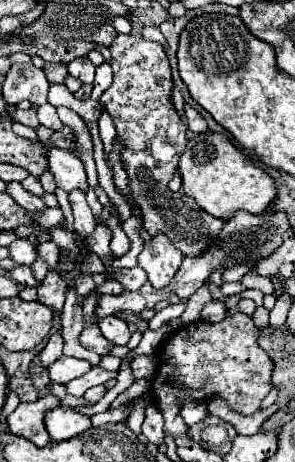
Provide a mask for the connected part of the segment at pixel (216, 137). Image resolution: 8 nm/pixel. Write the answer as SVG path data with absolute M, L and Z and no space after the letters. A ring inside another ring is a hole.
M219 133L193 135L179 159L179 173L183 179L183 193L193 197L197 205L213 217L231 219L237 211L253 215L263 213L277 197L275 181L253 163L253 159L239 151L227 137Z

